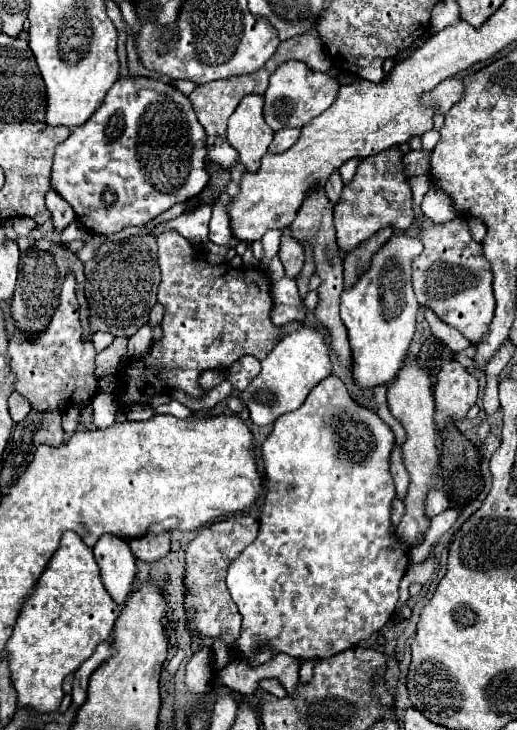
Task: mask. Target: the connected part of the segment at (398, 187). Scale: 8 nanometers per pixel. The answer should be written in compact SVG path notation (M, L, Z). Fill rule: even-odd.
M388 148L380 154L368 156L360 162L350 184L344 186L342 196L334 208L336 242L344 254L372 236L380 226L392 226L406 230L412 224L412 192L408 178L402 174L402 152Z

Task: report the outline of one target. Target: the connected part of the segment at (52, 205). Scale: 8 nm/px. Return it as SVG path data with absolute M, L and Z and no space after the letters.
M50 188L46 192L46 206L52 212L52 220L54 220L54 228L56 230L66 228L76 218L72 206L68 206L68 202L54 188Z

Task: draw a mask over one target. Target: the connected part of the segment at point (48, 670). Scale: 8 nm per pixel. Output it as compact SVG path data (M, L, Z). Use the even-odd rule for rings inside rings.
M66 532L60 548L54 552L46 570L42 572L34 594L20 610L14 632L4 648L10 658L18 706L28 706L36 712L58 710L64 696L64 678L86 662L98 644L110 638L118 614L120 606L112 602L110 594L102 586L92 548L88 548L76 532Z

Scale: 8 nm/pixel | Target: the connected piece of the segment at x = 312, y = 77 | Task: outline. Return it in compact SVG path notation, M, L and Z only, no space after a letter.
M284 62L278 70L270 76L268 90L264 94L264 120L266 124L278 132L290 126L306 126L312 118L322 114L326 108L332 106L336 92L338 92L338 78L328 76L326 72L314 72L304 62Z

